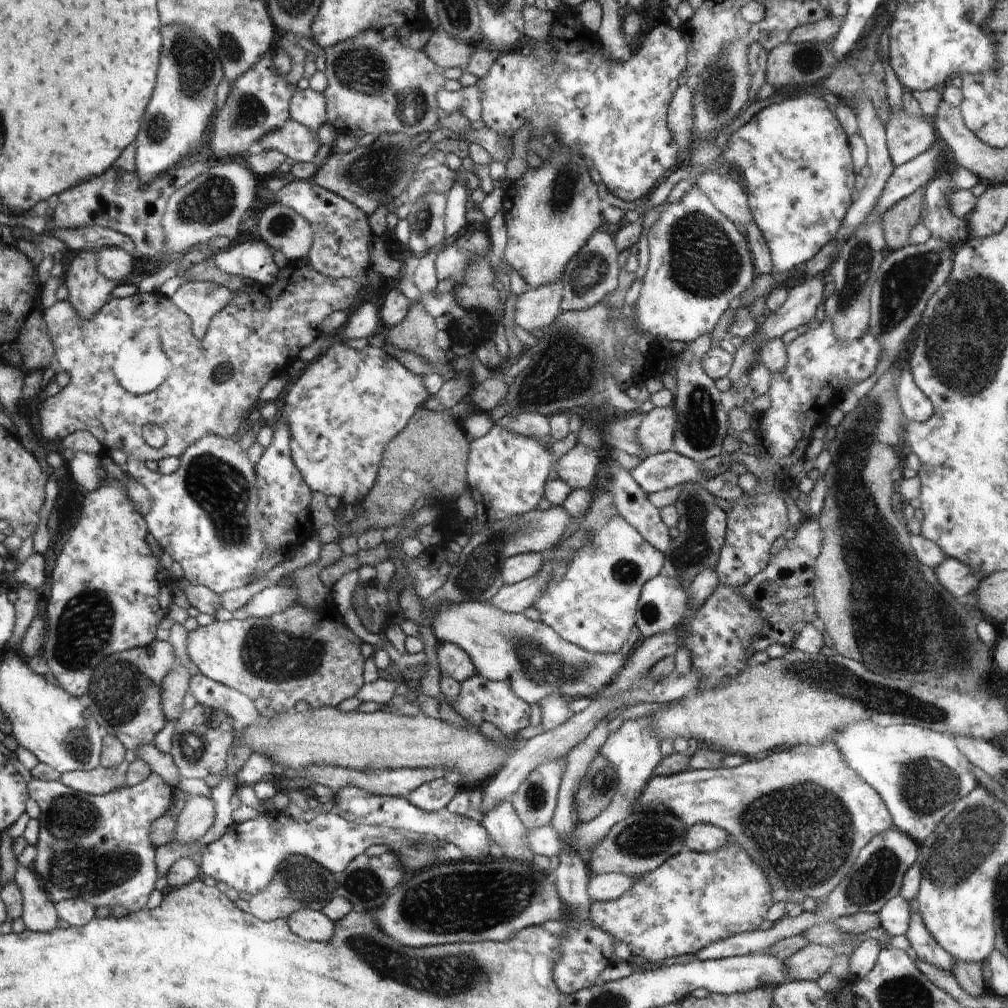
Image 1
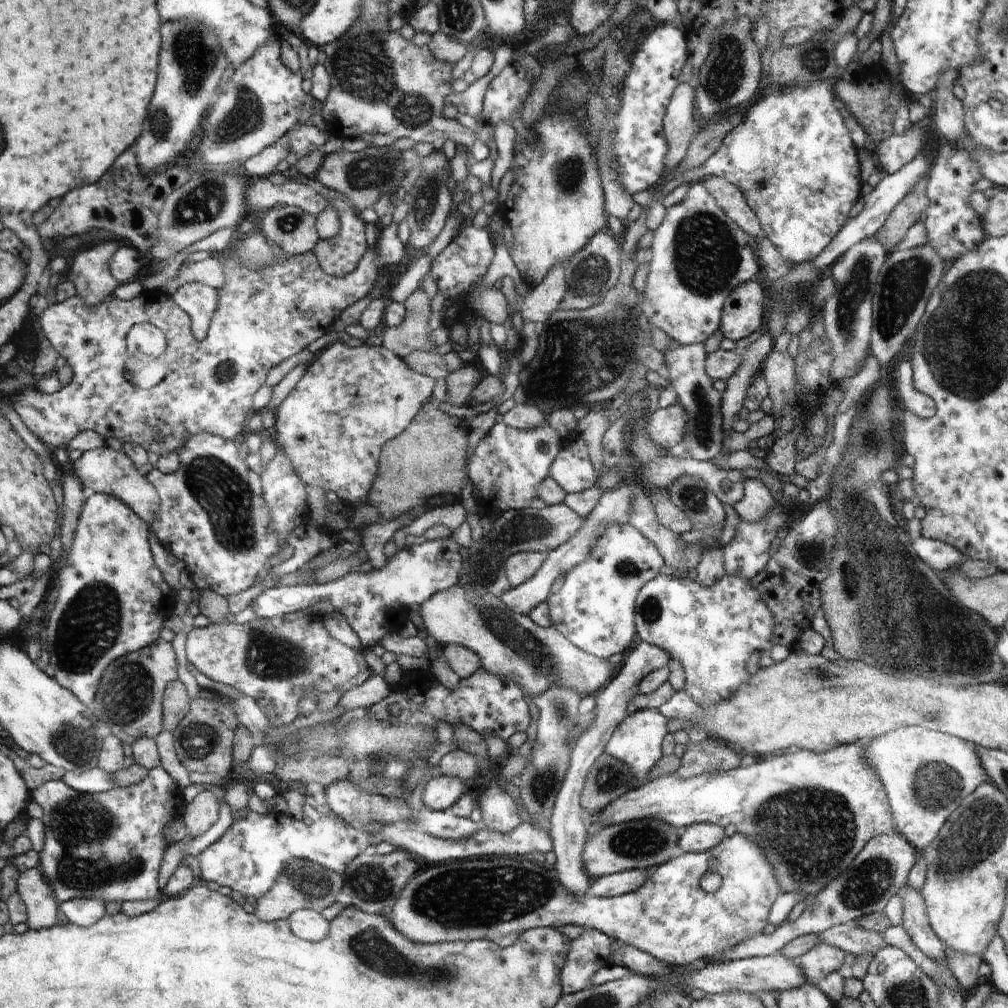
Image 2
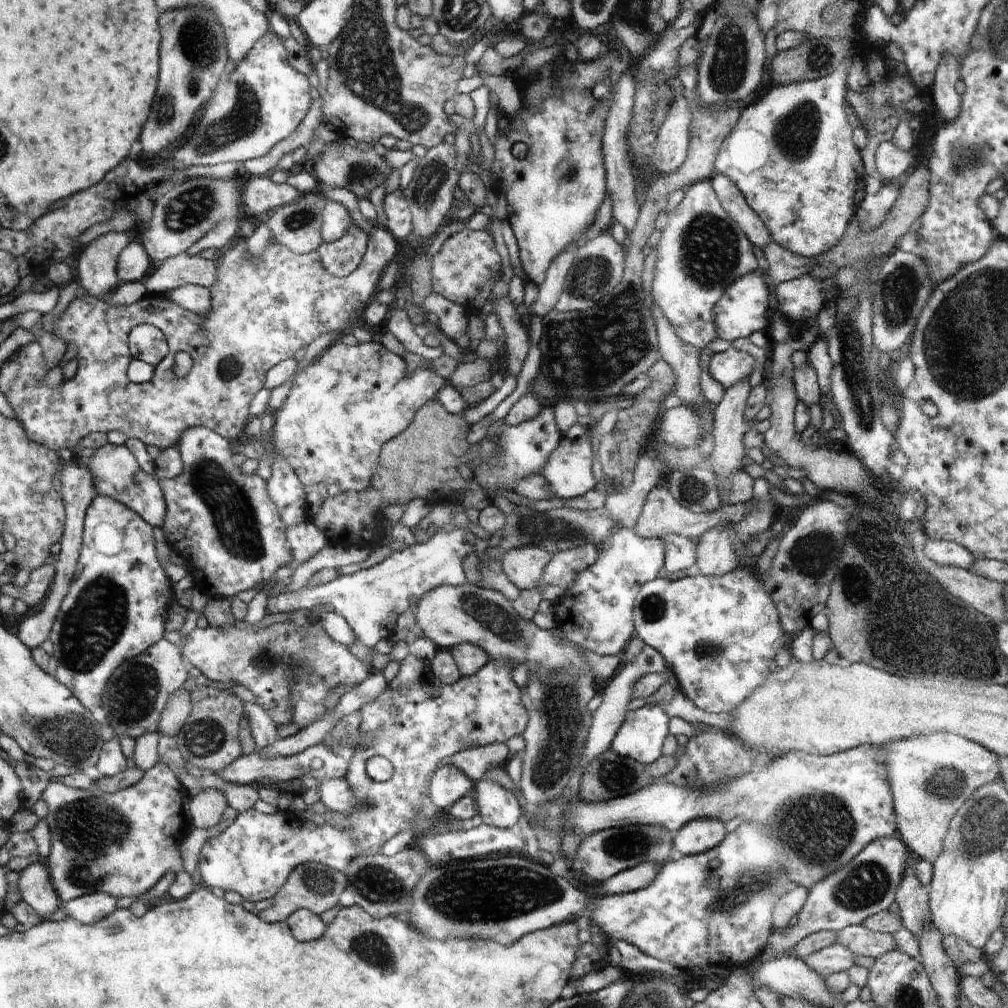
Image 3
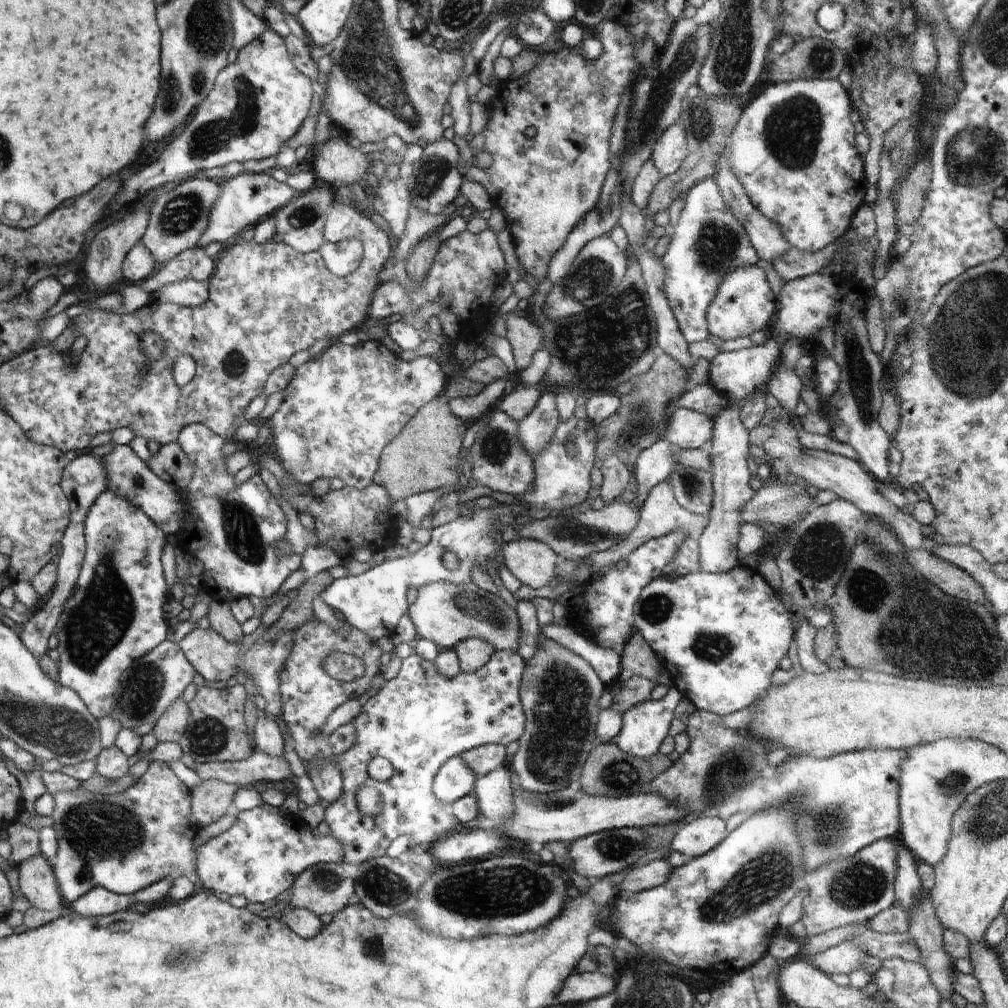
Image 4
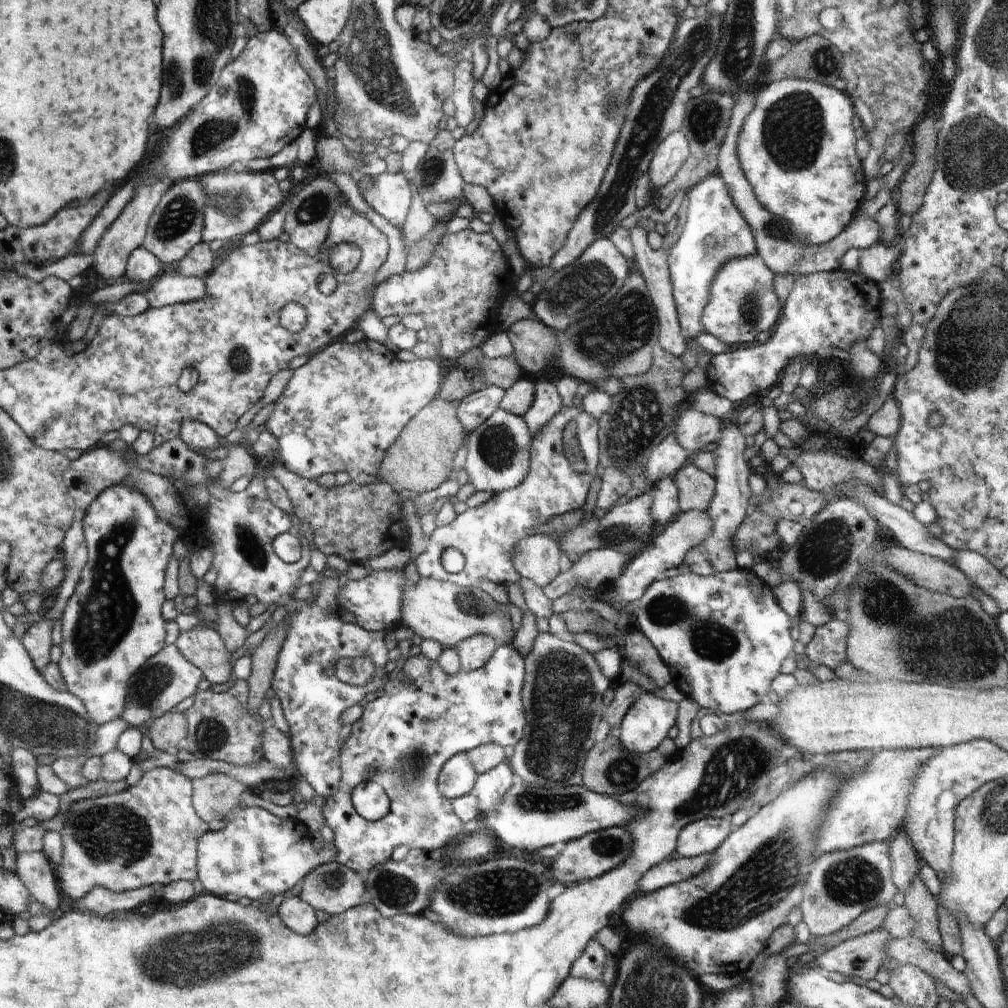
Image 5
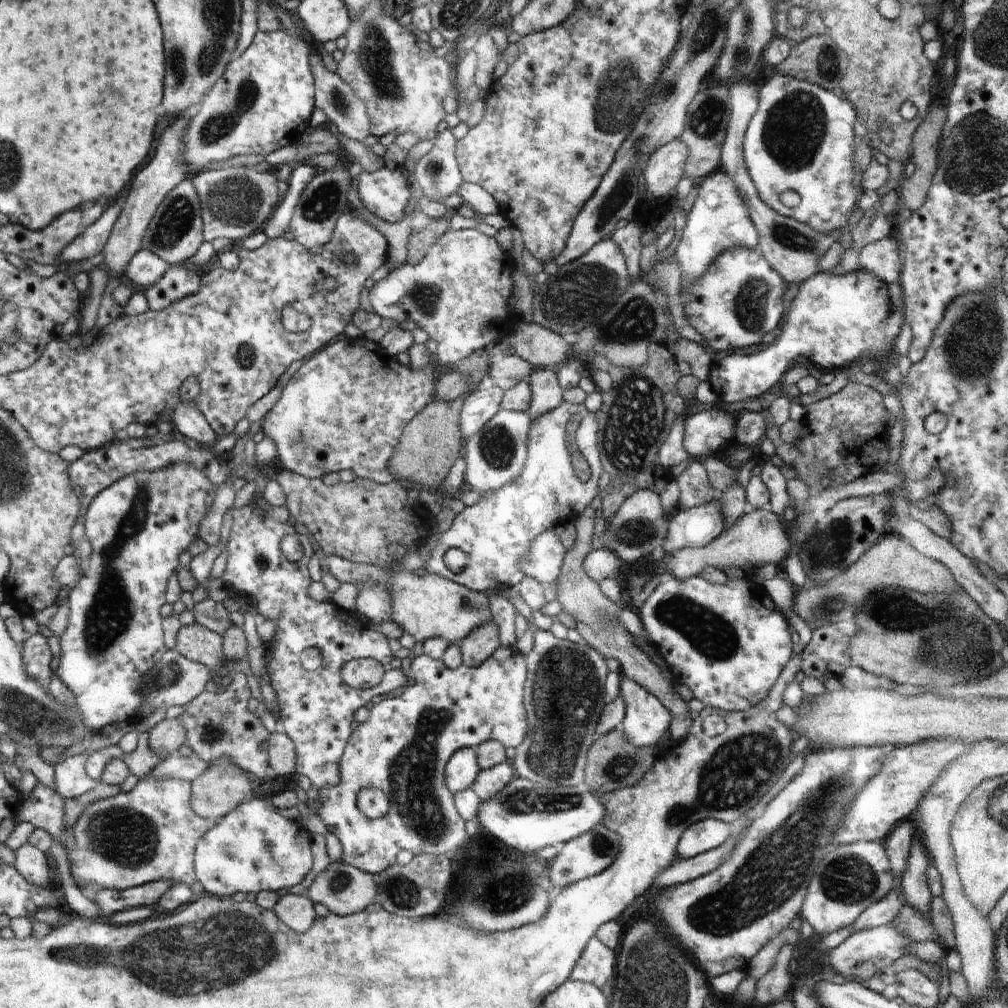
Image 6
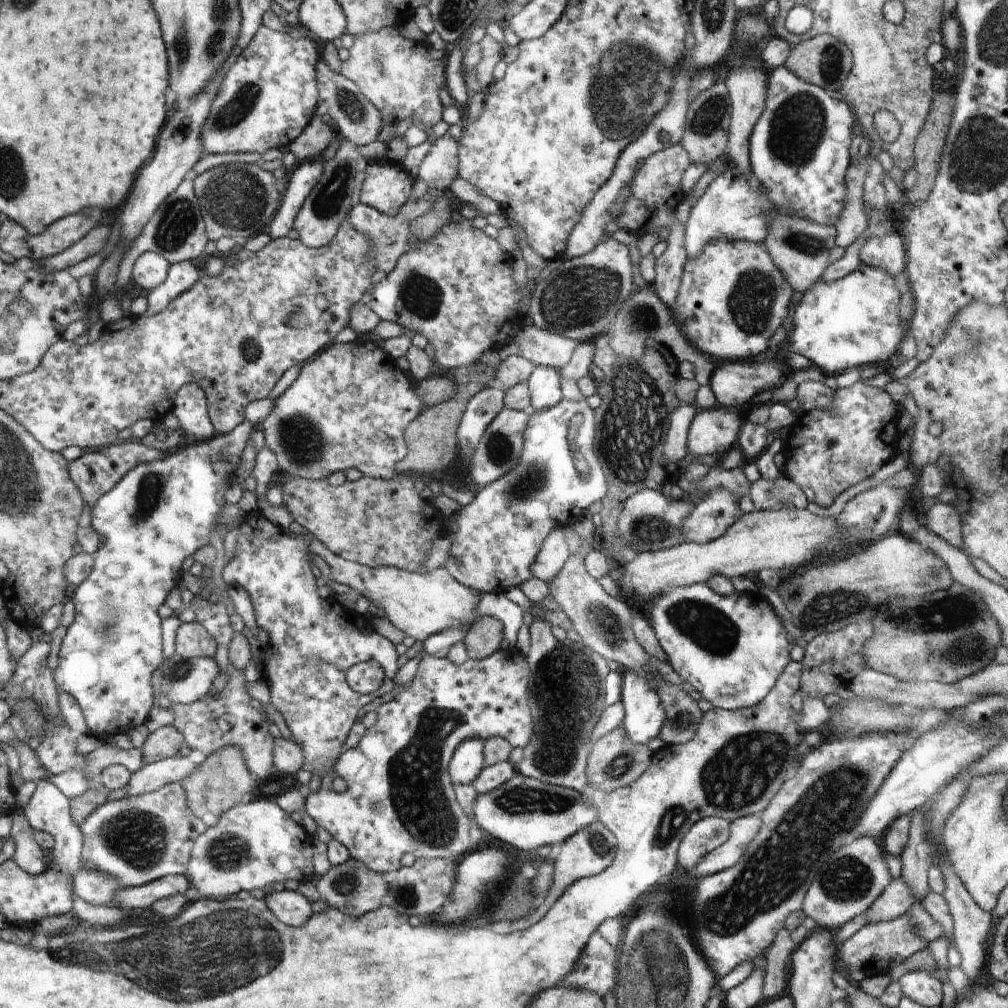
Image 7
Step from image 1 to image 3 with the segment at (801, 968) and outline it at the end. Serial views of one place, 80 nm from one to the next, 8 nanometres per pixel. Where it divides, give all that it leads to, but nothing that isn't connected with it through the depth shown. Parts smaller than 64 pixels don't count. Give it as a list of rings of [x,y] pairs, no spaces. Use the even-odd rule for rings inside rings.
[[[832,943],[830,946],[811,954],[804,961],[825,979],[832,973],[842,973],[854,966],[856,955],[843,944]]]

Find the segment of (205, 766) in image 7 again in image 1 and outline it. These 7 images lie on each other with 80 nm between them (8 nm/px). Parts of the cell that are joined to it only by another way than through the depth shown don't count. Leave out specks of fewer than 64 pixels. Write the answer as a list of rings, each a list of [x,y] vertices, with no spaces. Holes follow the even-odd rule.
[[[204,795],[189,796],[176,819],[173,842],[181,844],[196,842],[214,824],[214,802],[210,798],[204,798]]]

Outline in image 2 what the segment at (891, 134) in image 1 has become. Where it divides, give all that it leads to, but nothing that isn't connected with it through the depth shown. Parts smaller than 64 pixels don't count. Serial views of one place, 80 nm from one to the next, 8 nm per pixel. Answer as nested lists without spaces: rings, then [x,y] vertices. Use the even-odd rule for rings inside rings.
[[[912,124],[911,130],[903,135],[890,135],[877,146],[878,169],[883,169],[887,174],[897,173],[903,166],[915,159],[923,145],[924,133],[916,130]]]

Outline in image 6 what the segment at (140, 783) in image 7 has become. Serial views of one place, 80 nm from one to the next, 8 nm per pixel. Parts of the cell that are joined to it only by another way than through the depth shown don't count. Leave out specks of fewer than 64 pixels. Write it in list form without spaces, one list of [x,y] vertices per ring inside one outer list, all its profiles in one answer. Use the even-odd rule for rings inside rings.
[[[175,753],[162,759],[161,763],[151,770],[150,776],[156,779],[173,778],[191,781],[199,777],[209,764],[198,756],[189,757]]]

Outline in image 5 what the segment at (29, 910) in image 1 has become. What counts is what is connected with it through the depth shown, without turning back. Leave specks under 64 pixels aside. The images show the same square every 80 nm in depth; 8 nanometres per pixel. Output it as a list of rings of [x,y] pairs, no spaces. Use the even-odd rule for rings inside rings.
[[[38,851],[19,853],[15,873],[30,891],[31,898],[54,911],[60,900],[56,888],[56,870],[50,868],[50,862]]]

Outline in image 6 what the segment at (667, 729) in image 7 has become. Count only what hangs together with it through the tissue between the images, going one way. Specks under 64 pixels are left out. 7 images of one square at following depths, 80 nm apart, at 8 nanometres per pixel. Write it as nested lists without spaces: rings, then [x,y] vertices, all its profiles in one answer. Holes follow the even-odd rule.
[[[586,507],[581,514],[575,515],[575,528],[577,530],[576,541],[570,550],[565,552],[559,577],[557,578],[556,600],[561,604],[561,610],[570,614],[575,621],[575,629],[578,630],[582,640],[590,647],[597,650],[605,659],[616,659],[620,665],[620,675],[632,678],[645,689],[649,690],[672,713],[670,724],[670,736],[668,740],[675,743],[682,740],[693,723],[693,715],[690,713],[688,703],[676,693],[672,682],[664,676],[661,668],[635,643],[632,634],[620,621],[621,608],[610,601],[601,591],[597,582],[594,582],[583,567],[585,556],[592,549],[594,534],[595,511]]]

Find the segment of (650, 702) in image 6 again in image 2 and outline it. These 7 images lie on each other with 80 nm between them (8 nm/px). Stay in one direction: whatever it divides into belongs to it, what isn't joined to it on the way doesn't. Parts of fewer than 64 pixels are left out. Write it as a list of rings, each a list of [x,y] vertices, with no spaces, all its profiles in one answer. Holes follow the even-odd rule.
[[[639,709],[629,715],[616,727],[608,740],[605,752],[626,763],[640,780],[648,776],[650,770],[662,759],[662,740],[668,734],[666,717],[658,709]]]

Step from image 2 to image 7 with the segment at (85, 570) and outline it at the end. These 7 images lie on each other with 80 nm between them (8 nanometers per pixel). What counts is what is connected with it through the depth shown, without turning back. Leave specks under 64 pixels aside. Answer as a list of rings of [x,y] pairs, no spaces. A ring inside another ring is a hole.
[[[244,419],[228,434],[218,433],[162,458],[137,464],[134,472],[128,472],[116,487],[97,500],[92,525],[103,541],[93,554],[92,572],[73,595],[75,618],[60,644],[59,664],[53,671],[60,690],[71,694],[81,706],[91,734],[110,738],[117,733],[127,734],[130,728],[146,722],[154,704],[152,674],[163,661],[158,608],[178,584],[182,560],[208,544],[210,532],[216,528],[220,510],[226,504],[224,492],[230,486],[230,474],[236,472],[253,429],[254,425]]]

